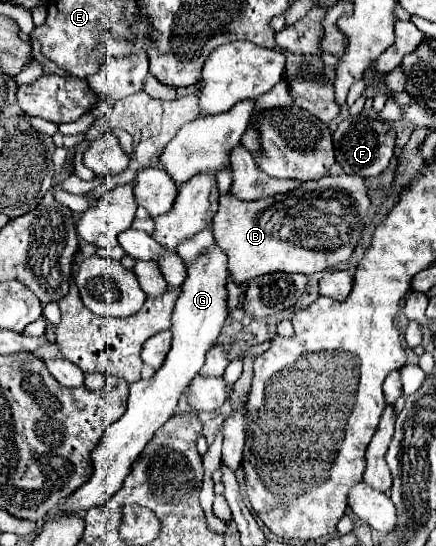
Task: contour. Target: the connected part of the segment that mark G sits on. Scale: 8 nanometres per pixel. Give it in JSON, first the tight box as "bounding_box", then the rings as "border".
{"bounding_box":[62,245,228,513],"border":[[[214,245],[192,265],[188,265],[188,279],[182,287],[182,295],[178,297],[174,315],[172,315],[172,327],[170,327],[174,335],[172,349],[166,355],[164,365],[150,379],[146,381],[140,379],[130,385],[126,413],[108,427],[100,445],[92,451],[92,461],[94,461],[92,477],[66,499],[66,503],[62,505],[62,511],[84,513],[94,505],[106,503],[106,499],[112,497],[122,487],[122,481],[130,473],[134,459],[142,453],[142,449],[152,439],[152,435],[174,415],[178,397],[186,391],[188,383],[202,369],[204,355],[212,349],[228,317],[226,295],[228,295],[226,293],[226,255],[222,253],[222,249],[218,249],[218,245]]]}

